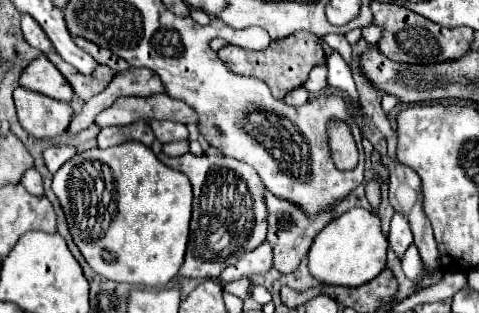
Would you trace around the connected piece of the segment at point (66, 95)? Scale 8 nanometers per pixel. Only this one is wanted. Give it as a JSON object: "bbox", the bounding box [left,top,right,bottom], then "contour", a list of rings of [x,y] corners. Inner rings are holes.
{"bbox":[19,54,73,102],"contour":[[[41,54],[37,56],[23,72],[19,78],[19,86],[51,96],[55,100],[69,102],[73,98],[73,90],[69,82],[63,78],[63,74]]]}

